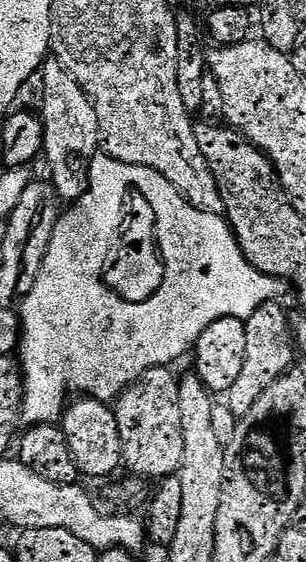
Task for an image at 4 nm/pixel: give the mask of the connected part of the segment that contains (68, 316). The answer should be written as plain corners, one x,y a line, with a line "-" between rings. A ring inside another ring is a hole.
74,204
69,207
70,210
63,216
59,222
53,223
53,230
51,232
51,240
48,244
47,254
43,258
42,267
39,270
39,274
36,276
35,284
32,286
32,290
21,299
22,310
20,309
20,365
22,368
22,380
24,383
24,389
22,392
22,417
21,421
27,424
54,424
61,419
63,411
66,410
68,405
68,399
70,397
70,390
74,396
85,396
87,399
97,399
101,403
110,404
115,400
122,397
122,394
130,389
133,382
137,382
142,375
149,372
149,370
157,370
159,368
169,367
170,362
177,360
181,354
189,355
192,347
198,338
204,332
204,328
208,328
212,324
216,324
216,320
221,318
240,318
247,319
252,316
252,312
256,312
262,306
267,305
271,301
270,293
273,292
274,286
276,286
275,279
269,278
266,275
260,273
259,270
255,270
250,262
242,254
242,249
238,246
237,240
225,219
225,217
212,214
212,236
194,236
194,238
184,238
180,242
184,242
184,250
182,246
178,246
180,242
176,240
176,248
160,248
160,253
168,264
168,268
163,268
163,284
160,288
160,292
156,292
156,296
153,296
153,301
149,302
149,305
142,307
122,307
121,304
114,302
112,297
109,297
108,290
102,285
102,278
105,273
102,270
102,243
104,242
104,236
106,233
102,231
102,228
108,224
102,214
94,212
94,210
84,210
84,204
-
188,242
196,242
196,248
192,250
-
194,252
194,256
190,258
182,258
180,260
180,254
190,254

